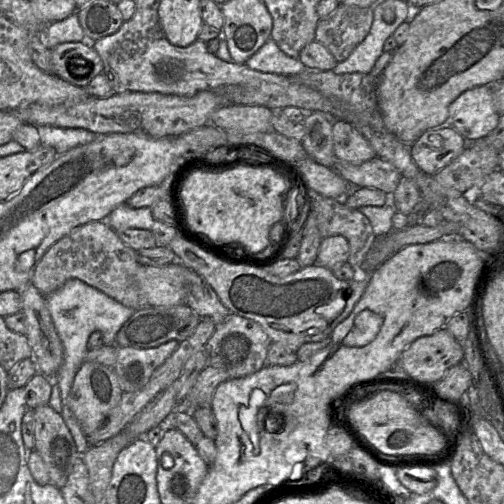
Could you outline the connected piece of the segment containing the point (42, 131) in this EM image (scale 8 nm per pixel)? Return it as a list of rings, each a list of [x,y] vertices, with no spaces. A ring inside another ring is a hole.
[[[38,126],[37,130],[41,145],[54,148],[57,154],[90,143],[98,136],[87,129],[70,127]]]

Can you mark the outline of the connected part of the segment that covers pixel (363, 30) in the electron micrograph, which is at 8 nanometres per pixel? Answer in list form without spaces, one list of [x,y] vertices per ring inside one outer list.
[[[339,4],[329,16],[319,19],[315,41],[343,62],[368,35],[373,23],[374,7]]]

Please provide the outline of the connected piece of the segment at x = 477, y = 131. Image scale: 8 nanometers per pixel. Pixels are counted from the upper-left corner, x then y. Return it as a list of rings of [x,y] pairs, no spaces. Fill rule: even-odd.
[[[492,86],[469,89],[455,99],[449,107],[449,122],[467,142],[488,136],[498,125],[500,114],[493,102]]]

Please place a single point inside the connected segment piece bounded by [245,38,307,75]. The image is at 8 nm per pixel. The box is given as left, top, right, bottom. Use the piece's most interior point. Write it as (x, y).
(269, 58)

